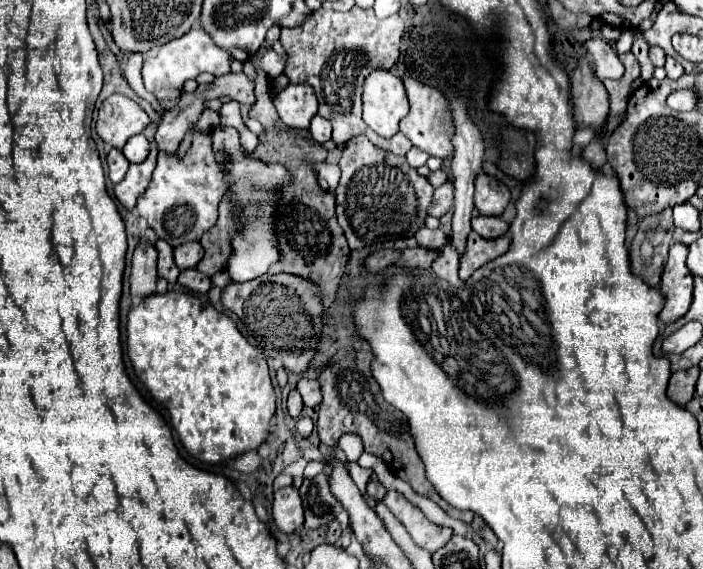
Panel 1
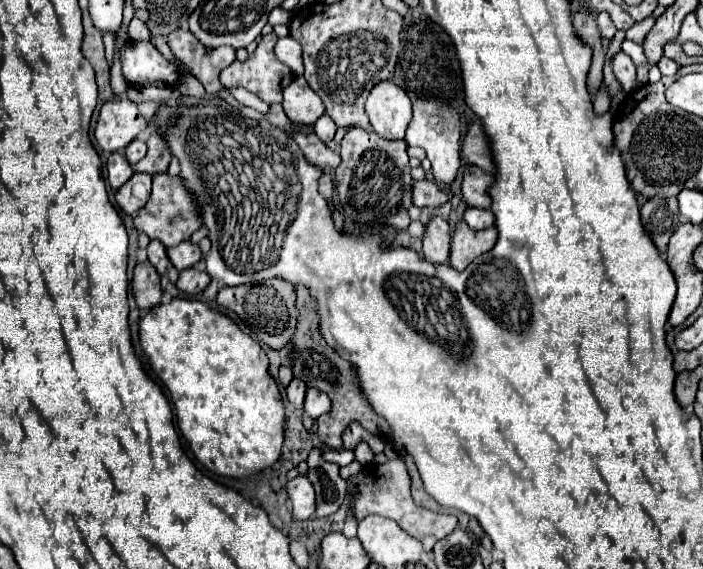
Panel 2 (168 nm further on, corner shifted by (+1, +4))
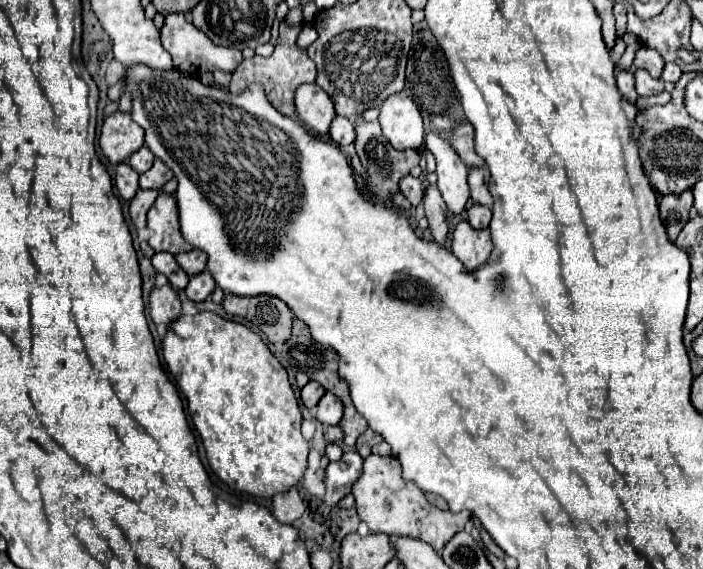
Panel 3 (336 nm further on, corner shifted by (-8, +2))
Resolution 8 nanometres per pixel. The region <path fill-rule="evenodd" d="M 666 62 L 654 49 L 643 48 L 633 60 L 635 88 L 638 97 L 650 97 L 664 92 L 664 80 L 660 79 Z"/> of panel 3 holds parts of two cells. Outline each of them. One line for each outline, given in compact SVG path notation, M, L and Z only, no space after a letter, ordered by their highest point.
M643 48L635 54L633 60L633 70L643 69L643 71L648 72L650 76L660 79L665 64L666 62L664 62L662 57L659 56L658 51Z
M635 69L635 88L638 97L650 97L664 92L664 80L650 76L643 69Z

